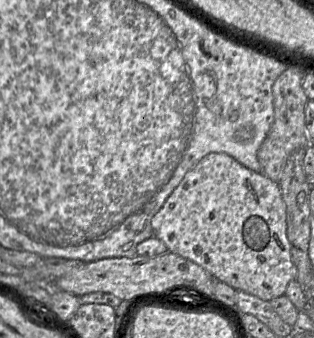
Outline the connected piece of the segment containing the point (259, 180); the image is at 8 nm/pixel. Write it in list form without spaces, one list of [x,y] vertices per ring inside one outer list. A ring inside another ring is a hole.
[[[210,153],[187,172],[153,216],[151,226],[153,236],[166,245],[168,252],[191,260],[236,291],[269,302],[285,295],[289,282],[296,279],[297,270],[287,238],[286,206],[279,184],[262,172],[246,168],[226,153]]]

